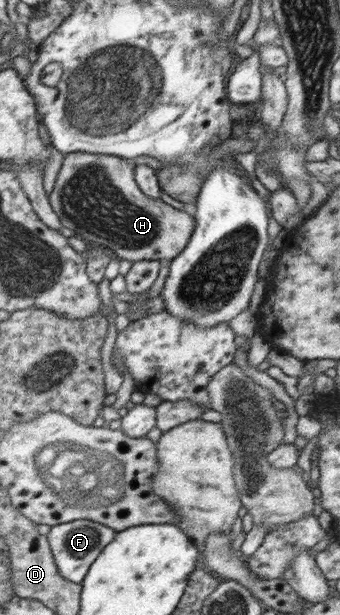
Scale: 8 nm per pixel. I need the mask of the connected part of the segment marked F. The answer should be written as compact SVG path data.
M86 519L57 524L48 532L47 539L58 572L70 582L81 584L95 558L102 549L116 536L113 527Z

